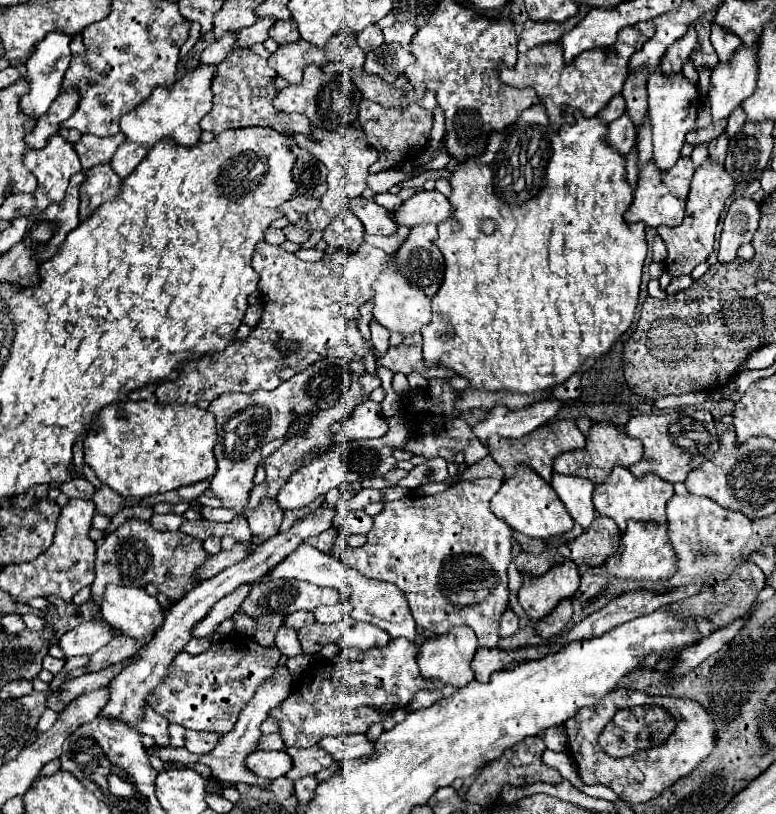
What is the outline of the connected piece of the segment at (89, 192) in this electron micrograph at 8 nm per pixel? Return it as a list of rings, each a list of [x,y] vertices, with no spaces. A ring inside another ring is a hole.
[[[102,163],[86,173],[86,179],[80,183],[80,219],[88,219],[100,203],[110,201],[118,195],[120,177],[112,171],[110,163]]]

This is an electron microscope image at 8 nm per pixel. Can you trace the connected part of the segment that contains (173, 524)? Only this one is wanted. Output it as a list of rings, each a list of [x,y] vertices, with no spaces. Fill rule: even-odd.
[[[154,513],[152,519],[150,519],[150,523],[158,531],[176,531],[184,523],[184,517],[174,515],[174,513],[166,513],[166,515],[156,515]]]

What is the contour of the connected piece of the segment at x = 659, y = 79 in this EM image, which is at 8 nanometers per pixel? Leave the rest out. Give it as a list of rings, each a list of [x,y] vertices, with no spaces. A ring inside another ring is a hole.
[[[660,69],[650,73],[648,113],[652,119],[652,131],[654,131],[654,161],[660,169],[670,169],[678,161],[686,133],[696,129],[698,105],[700,105],[700,93],[696,85],[690,79],[686,79],[682,73],[664,75]]]

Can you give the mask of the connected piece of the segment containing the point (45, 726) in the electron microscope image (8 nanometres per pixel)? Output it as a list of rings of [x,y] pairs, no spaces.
[[[44,711],[36,727],[37,733],[42,734],[48,731],[55,723],[57,717],[58,713],[56,713],[55,711]]]

